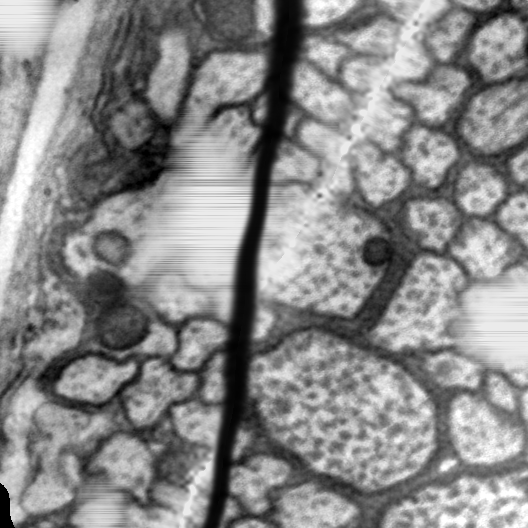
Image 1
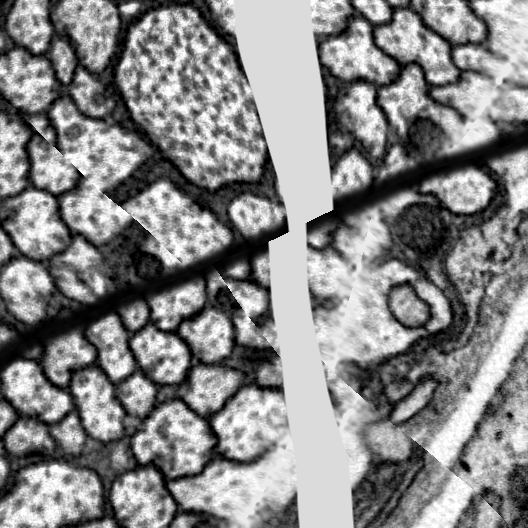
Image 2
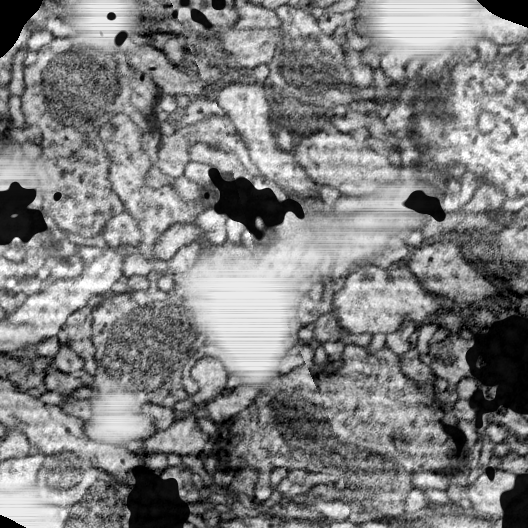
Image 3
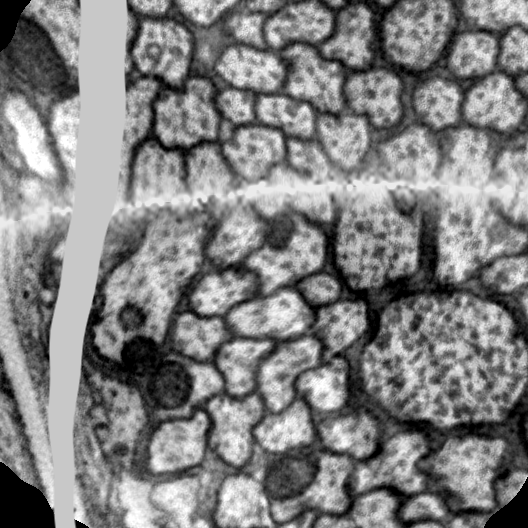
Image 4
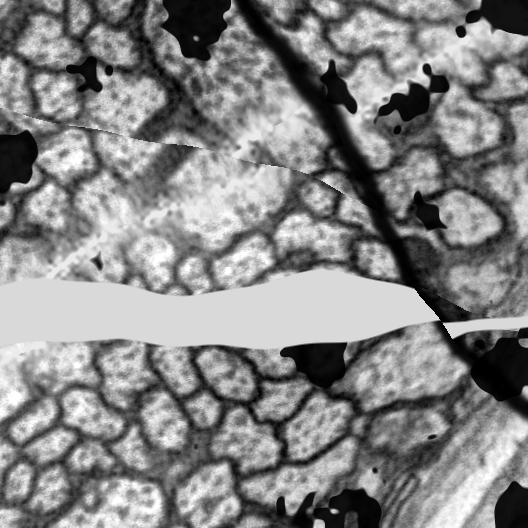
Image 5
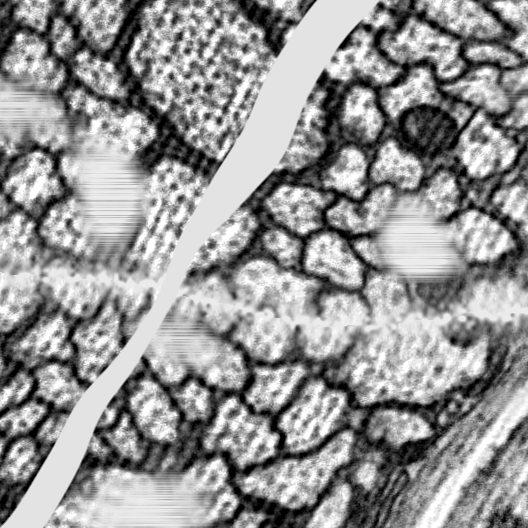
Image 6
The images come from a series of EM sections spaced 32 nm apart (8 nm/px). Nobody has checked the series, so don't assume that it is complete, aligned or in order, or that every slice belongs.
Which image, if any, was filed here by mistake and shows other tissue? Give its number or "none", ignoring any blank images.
3

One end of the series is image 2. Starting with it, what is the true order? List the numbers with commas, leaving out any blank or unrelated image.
2, 1, 4, 6, 5

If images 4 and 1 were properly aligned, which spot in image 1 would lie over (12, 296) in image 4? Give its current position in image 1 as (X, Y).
(34, 186)

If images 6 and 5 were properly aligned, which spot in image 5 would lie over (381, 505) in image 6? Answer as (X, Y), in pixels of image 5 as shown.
(386, 512)

